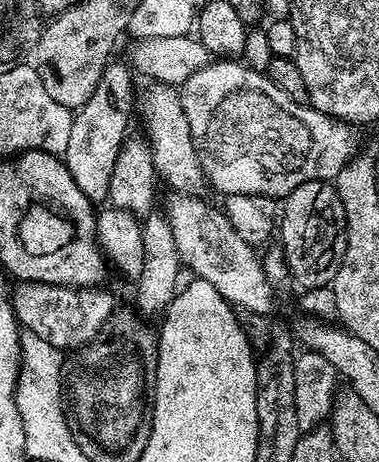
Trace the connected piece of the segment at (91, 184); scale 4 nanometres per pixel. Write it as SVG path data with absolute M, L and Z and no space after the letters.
M108 63L101 75L101 83L97 83L97 91L93 91L89 103L82 105L74 114L69 145L65 154L65 164L69 175L73 175L73 181L77 183L77 187L81 187L81 191L85 191L85 195L93 203L106 202L109 198L109 183L113 179L113 165L117 163L119 150L122 149L123 142L129 136L127 116L130 115L131 104L135 101L134 79L136 80L136 78L133 76L132 70L126 64L123 64L124 66L115 64Z

